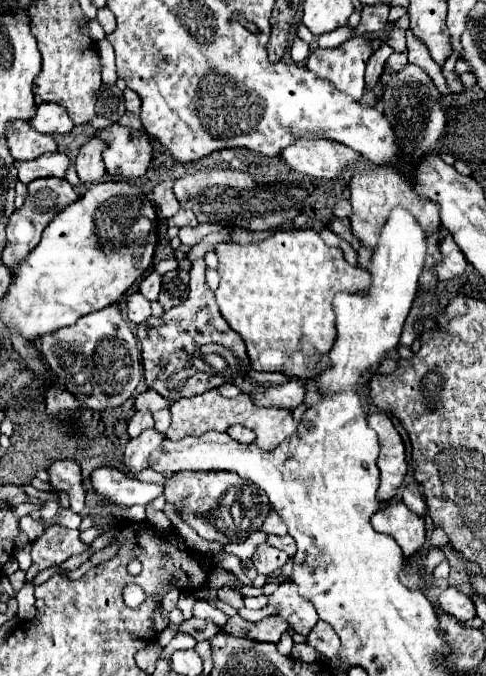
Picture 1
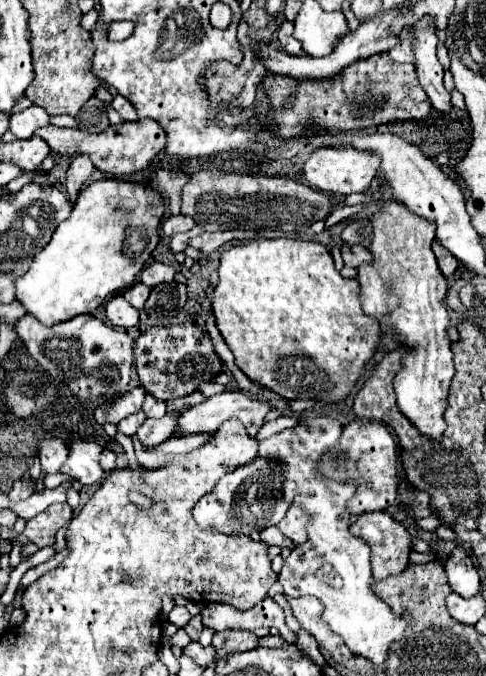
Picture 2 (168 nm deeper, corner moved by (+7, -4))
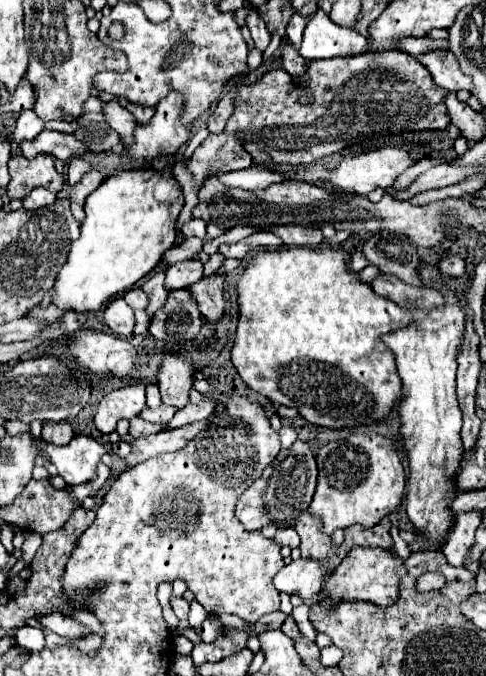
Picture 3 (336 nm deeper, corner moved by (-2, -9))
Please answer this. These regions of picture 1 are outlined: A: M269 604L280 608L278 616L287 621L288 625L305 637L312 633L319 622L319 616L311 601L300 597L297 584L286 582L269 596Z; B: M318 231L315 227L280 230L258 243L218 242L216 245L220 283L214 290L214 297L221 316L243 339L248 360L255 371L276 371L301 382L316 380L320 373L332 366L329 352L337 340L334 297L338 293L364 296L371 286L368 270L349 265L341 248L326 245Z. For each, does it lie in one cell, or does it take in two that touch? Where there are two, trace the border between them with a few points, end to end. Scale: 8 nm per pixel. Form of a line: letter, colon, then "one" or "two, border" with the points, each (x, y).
A: one
B: one

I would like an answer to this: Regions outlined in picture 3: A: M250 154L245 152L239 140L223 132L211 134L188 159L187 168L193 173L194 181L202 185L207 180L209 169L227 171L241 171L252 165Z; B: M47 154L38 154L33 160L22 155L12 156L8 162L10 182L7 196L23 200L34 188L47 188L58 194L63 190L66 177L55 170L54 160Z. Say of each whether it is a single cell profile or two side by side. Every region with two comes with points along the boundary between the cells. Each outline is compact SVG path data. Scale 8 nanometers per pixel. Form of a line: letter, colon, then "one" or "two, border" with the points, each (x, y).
A: one
B: one

